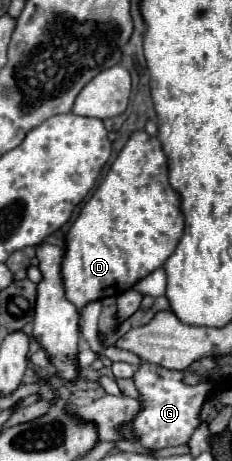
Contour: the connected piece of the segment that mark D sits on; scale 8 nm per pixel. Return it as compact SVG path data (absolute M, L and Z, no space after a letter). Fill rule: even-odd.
M135 131L125 147L119 151L109 173L93 193L93 197L79 211L75 223L65 233L65 255L61 263L61 277L65 287L65 297L77 307L85 303L99 301L105 297L117 297L131 289L139 279L147 277L173 255L185 227L185 217L181 213L181 197L169 185L169 167L163 153L161 141L147 135L145 131Z

